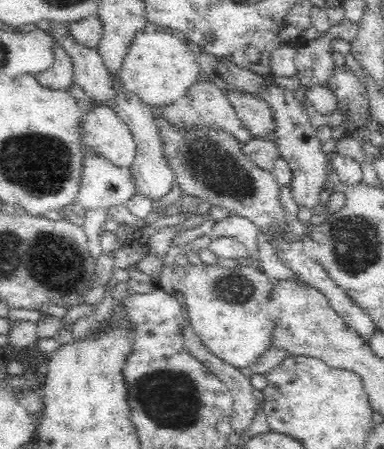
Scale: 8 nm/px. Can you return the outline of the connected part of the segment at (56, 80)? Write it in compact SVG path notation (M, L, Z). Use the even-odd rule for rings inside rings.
M56 43L53 46L53 66L47 68L45 72L36 74L35 77L39 79L39 83L44 87L49 87L53 90L67 90L69 86L74 84L75 75L73 75L73 61L63 50L60 45Z

